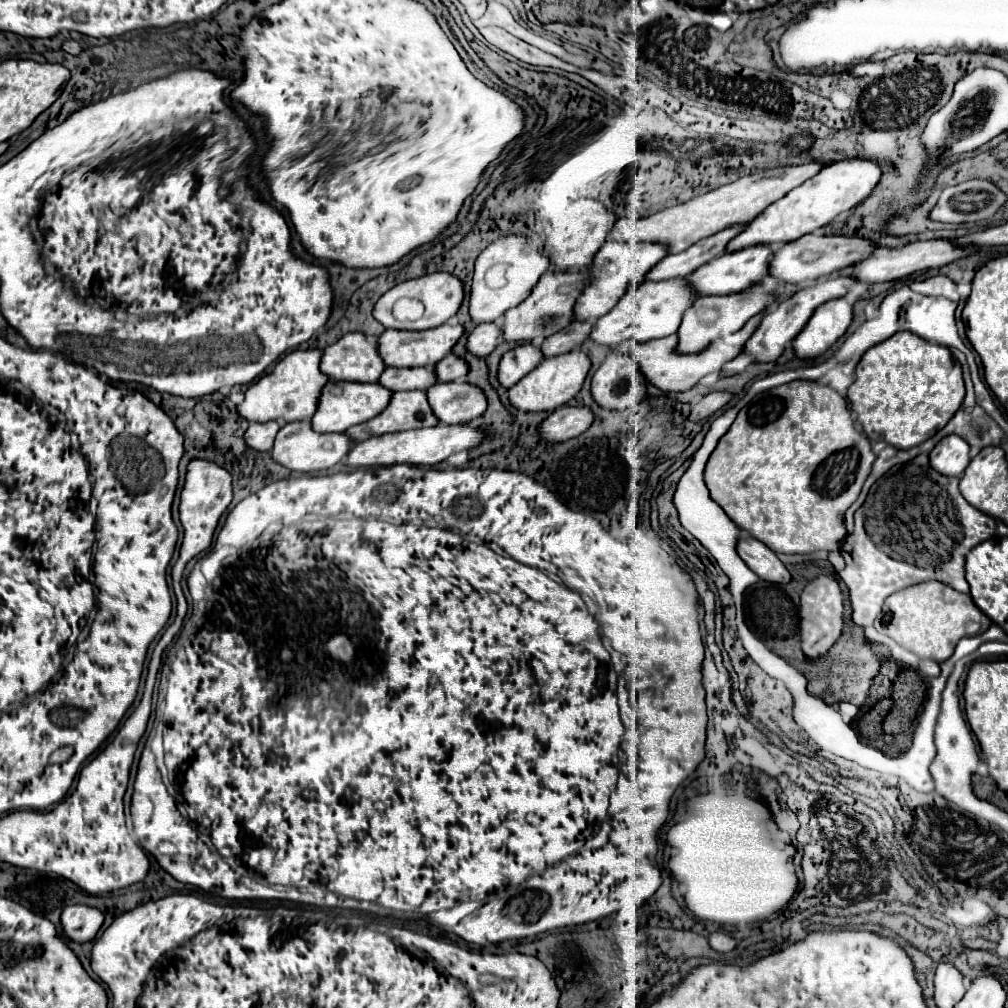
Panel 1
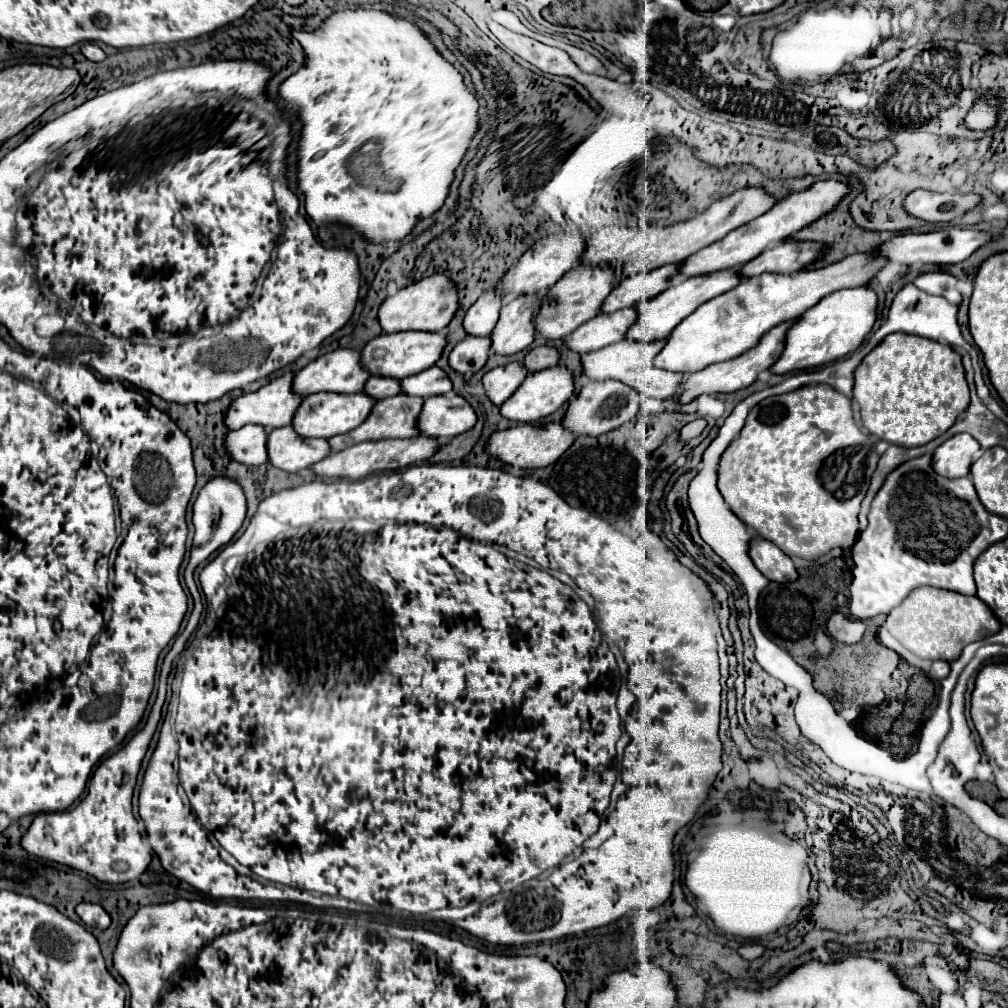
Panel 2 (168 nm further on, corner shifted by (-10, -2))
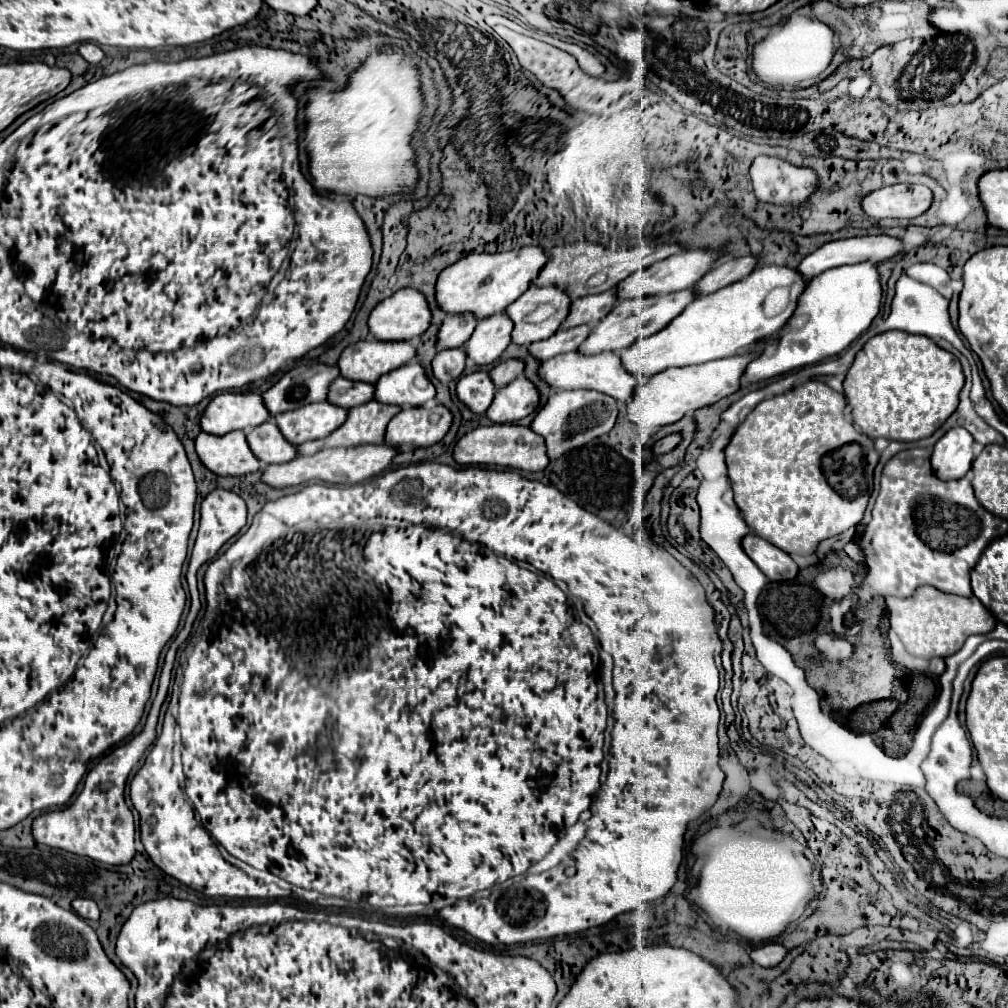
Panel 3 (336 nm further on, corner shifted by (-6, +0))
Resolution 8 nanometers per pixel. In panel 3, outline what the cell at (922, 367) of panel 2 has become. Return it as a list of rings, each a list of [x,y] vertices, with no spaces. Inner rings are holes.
[[[889,330],[873,336],[857,352],[843,386],[845,386],[845,398],[851,406],[853,422],[861,428],[865,436],[873,440],[883,436],[887,440],[915,442],[921,438],[929,438],[953,414],[959,402],[959,390],[963,386],[963,370],[961,370],[961,362],[951,352],[939,348],[929,338],[909,332]]]

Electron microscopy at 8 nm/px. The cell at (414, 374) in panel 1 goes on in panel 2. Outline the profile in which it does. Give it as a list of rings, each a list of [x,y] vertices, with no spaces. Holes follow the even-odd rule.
[[[371,376],[365,384],[365,392],[377,400],[397,396],[401,392],[401,382],[397,378],[385,378],[385,376]]]

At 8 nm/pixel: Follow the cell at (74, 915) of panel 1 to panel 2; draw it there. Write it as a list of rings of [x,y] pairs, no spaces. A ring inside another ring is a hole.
[[[79,904],[79,906],[75,908],[75,912],[77,912],[77,916],[79,916],[87,926],[91,926],[91,928],[99,926],[99,930],[107,930],[109,924],[111,924],[111,916],[109,916],[109,914],[105,912],[105,908],[99,906],[99,904]]]

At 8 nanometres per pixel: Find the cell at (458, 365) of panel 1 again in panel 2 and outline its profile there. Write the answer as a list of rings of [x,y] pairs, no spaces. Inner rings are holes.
[[[439,366],[427,368],[425,372],[419,372],[417,376],[407,376],[405,380],[401,380],[401,388],[405,394],[421,396],[421,398],[453,392],[453,384],[449,376]]]

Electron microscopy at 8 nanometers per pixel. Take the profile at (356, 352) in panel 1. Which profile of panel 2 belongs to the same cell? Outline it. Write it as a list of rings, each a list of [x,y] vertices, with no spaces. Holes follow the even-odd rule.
[[[337,348],[297,372],[293,388],[303,396],[315,392],[361,392],[365,380],[369,380],[369,370],[361,364],[361,352]]]

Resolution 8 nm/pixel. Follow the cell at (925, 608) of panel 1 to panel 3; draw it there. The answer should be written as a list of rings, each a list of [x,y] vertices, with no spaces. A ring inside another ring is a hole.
[[[919,586],[917,592],[909,598],[891,598],[887,602],[887,612],[891,630],[895,630],[895,634],[901,638],[905,650],[927,660],[935,656],[947,658],[955,654],[963,646],[965,638],[969,638],[971,634],[987,634],[997,624],[993,614],[975,596],[963,598],[941,592],[933,586]]]

